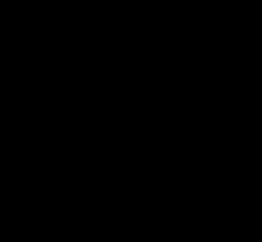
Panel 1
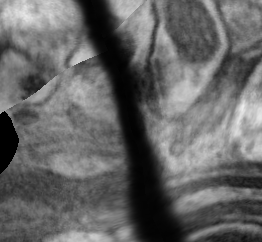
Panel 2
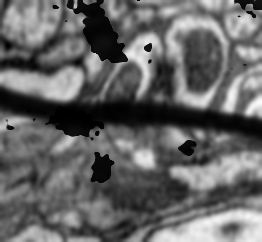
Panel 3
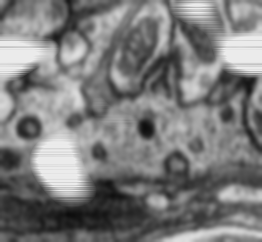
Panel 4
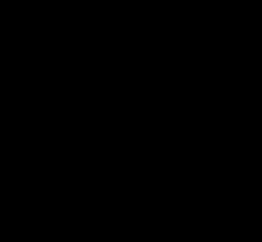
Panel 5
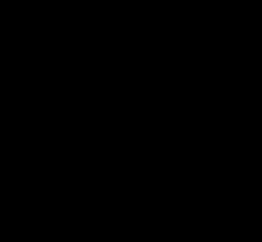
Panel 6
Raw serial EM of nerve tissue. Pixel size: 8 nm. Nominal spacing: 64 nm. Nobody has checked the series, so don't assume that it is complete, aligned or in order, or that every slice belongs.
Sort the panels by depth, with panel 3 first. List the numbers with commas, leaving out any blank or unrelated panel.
3, 2, 4

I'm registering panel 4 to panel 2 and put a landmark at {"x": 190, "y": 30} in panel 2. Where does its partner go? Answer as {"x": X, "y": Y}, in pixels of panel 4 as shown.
{"x": 203, "y": 31}

